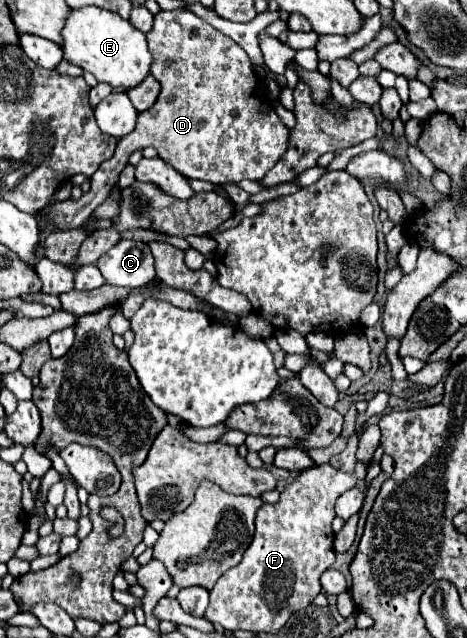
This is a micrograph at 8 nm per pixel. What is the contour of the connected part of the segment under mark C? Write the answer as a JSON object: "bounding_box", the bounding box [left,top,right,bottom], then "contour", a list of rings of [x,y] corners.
{"bounding_box":[95,241,155,287],"contour":[[[119,241],[113,249],[103,253],[95,263],[109,285],[143,287],[155,279],[155,263],[147,243]]]}

